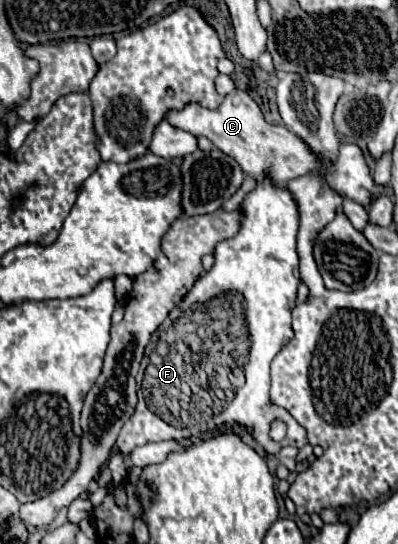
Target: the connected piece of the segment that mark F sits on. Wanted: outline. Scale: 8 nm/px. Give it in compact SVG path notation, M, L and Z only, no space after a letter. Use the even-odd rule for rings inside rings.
M266 179L258 183L258 187L244 197L242 213L244 213L244 219L242 219L242 227L238 235L216 245L214 267L194 283L192 291L184 297L184 301L154 331L150 341L152 353L146 355L142 363L144 377L142 377L140 389L144 399L138 401L134 415L122 427L116 441L122 453L130 453L136 445L146 445L150 441L188 439L190 435L212 431L220 427L222 423L244 425L250 431L250 435L270 455L276 455L286 445L304 447L308 443L306 429L284 407L270 403L270 395L268 395L270 363L274 355L294 337L292 309L296 305L296 287L300 283L298 253L296 253L296 233L298 233L296 201L288 189L274 187ZM176 405L180 405L178 409L182 409L184 413L192 413L192 407L194 407L194 409L204 409L206 417L208 417L208 411L210 413L214 411L214 415L210 415L206 423L198 423L198 427L176 427ZM274 419L282 419L288 425L288 433L284 441L280 443L268 437L270 421Z

